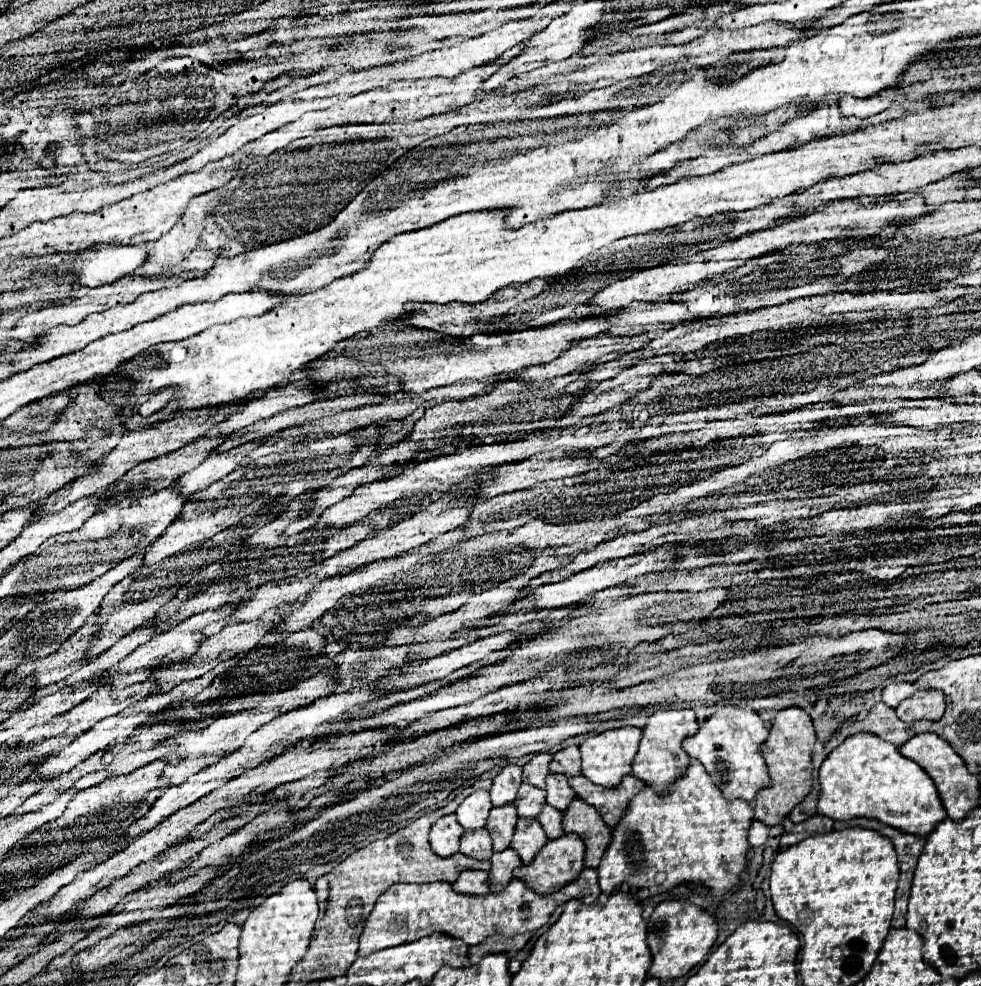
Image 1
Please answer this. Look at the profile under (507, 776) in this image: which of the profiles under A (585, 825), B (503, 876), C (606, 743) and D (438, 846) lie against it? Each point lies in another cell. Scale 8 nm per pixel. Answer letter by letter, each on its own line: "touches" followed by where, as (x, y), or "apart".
A: apart
B: apart
C: apart
D: apart

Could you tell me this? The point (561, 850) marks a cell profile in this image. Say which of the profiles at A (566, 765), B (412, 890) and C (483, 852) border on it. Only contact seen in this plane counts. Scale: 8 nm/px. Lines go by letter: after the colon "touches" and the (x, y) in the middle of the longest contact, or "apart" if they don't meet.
A: apart
B: touches (550, 892)
C: apart

